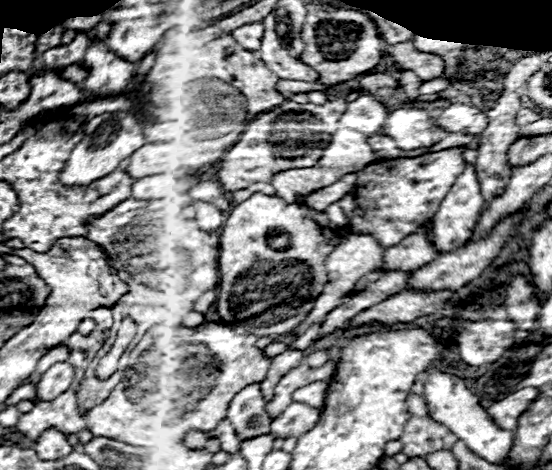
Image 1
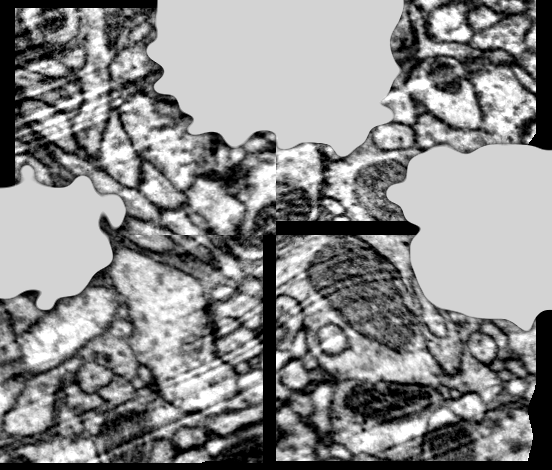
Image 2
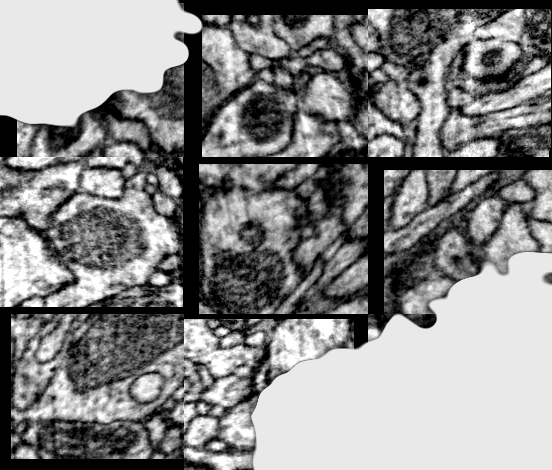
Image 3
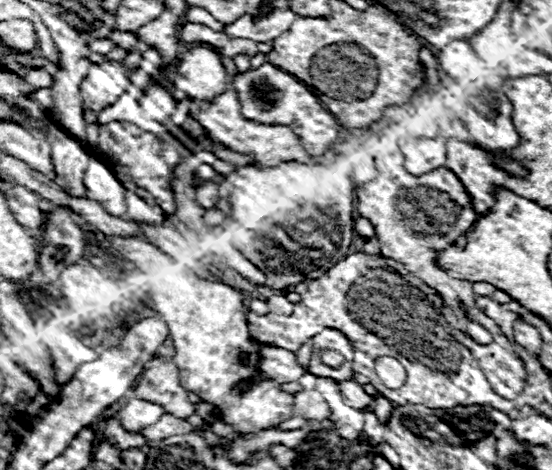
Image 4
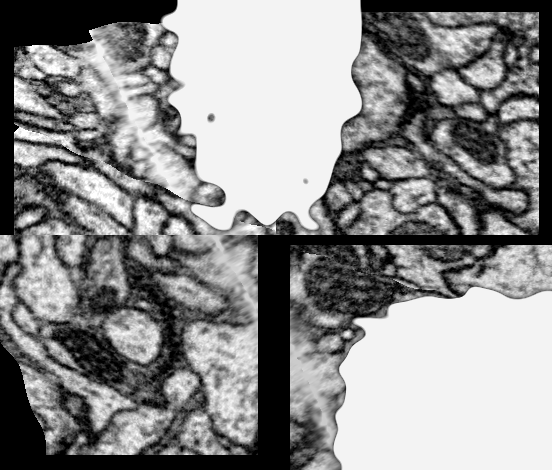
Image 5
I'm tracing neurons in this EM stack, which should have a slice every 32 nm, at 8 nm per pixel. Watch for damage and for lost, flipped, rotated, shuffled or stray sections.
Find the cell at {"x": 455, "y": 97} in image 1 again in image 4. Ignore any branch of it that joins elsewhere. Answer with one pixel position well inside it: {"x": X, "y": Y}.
{"x": 104, "y": 46}

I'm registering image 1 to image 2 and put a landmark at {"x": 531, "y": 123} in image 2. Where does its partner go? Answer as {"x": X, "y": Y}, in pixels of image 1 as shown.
{"x": 7, "y": 181}

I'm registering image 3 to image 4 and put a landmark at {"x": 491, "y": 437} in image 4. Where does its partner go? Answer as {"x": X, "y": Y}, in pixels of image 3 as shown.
{"x": 42, "y": 452}

